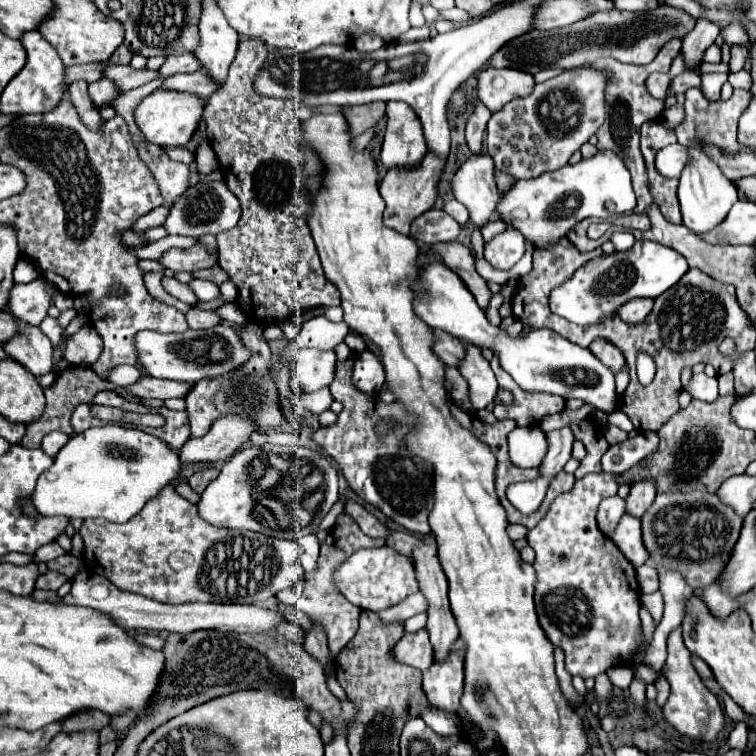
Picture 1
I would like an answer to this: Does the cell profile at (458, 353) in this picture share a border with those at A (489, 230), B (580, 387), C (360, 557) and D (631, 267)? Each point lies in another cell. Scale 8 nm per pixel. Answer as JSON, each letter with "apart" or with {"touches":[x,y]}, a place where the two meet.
{"A":"apart","B":{"touches":[452,336]},"C":"apart","D":"apart"}

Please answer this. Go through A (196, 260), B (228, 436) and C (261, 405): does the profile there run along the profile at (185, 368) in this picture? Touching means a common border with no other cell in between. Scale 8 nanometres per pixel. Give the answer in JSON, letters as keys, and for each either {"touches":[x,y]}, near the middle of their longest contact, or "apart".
{"A":"apart","B":"apart","C":{"touches":[233,368]}}

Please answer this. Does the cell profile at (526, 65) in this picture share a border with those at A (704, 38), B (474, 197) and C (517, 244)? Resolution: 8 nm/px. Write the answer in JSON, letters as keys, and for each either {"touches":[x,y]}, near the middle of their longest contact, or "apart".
{"A":{"touches":[690,31]},"B":"apart","C":"apart"}

